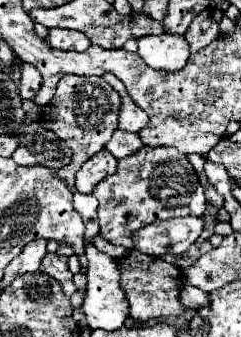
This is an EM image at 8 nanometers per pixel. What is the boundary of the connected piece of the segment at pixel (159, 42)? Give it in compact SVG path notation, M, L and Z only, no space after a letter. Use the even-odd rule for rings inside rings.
M145 35L143 39L137 39L139 55L145 59L153 69L163 71L179 71L185 67L189 59L189 45L183 35Z

